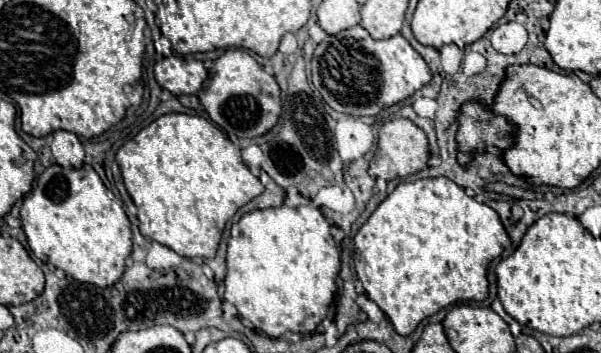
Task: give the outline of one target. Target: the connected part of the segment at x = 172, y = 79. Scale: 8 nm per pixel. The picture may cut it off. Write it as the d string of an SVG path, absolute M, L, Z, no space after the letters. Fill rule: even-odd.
M164 57L154 65L154 77L156 83L170 91L172 95L190 95L196 93L204 79L206 79L208 71L202 65L202 61L196 59L184 59L184 57Z

